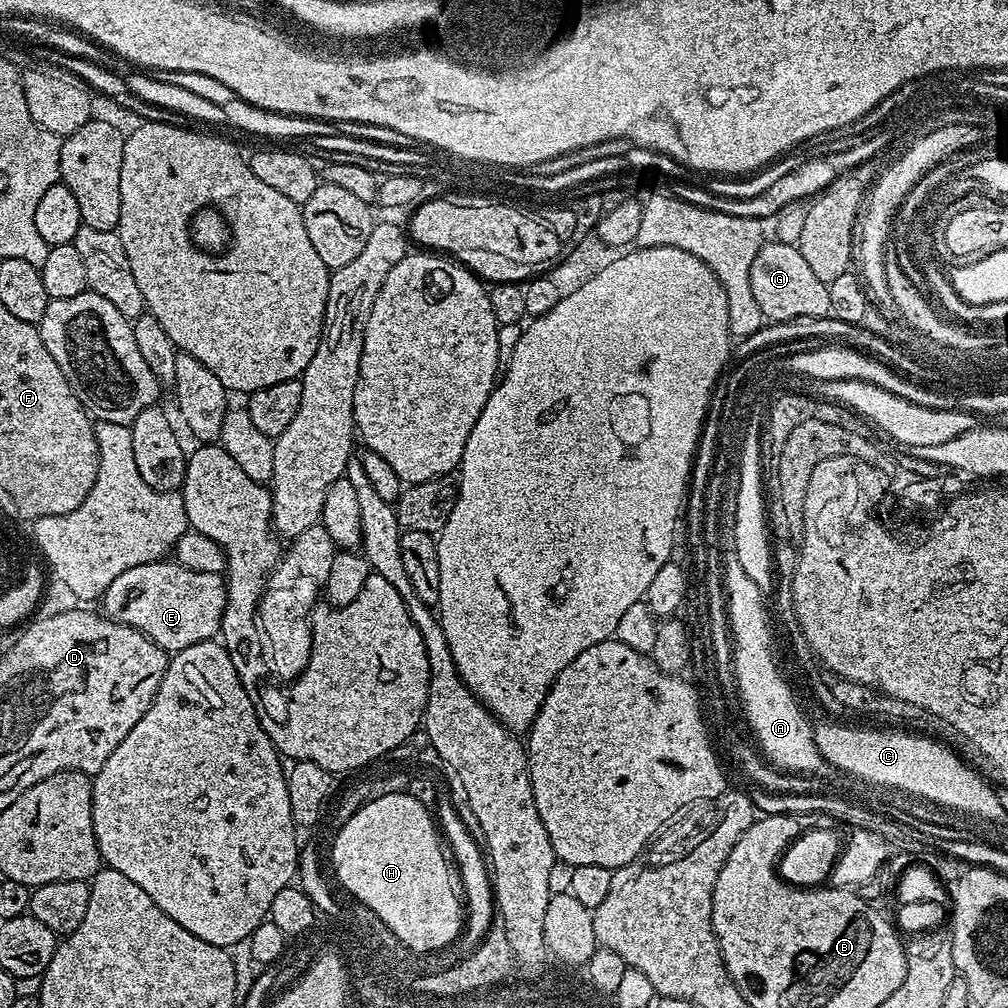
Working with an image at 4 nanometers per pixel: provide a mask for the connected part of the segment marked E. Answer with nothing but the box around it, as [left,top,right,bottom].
[102,558,228,654]

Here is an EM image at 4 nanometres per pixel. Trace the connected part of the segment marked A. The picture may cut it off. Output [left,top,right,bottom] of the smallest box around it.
[716,530,827,775]

